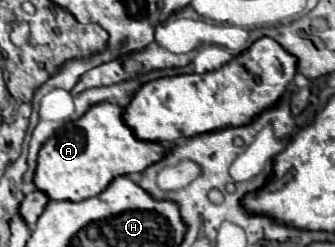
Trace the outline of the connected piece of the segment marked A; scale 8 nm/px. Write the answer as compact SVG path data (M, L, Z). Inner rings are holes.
M110 102L92 106L82 118L66 122L52 138L48 138L40 152L34 172L36 190L44 192L48 200L80 202L98 196L114 178L142 172L146 166L158 162L166 148L154 142L142 142L122 122L122 108Z

